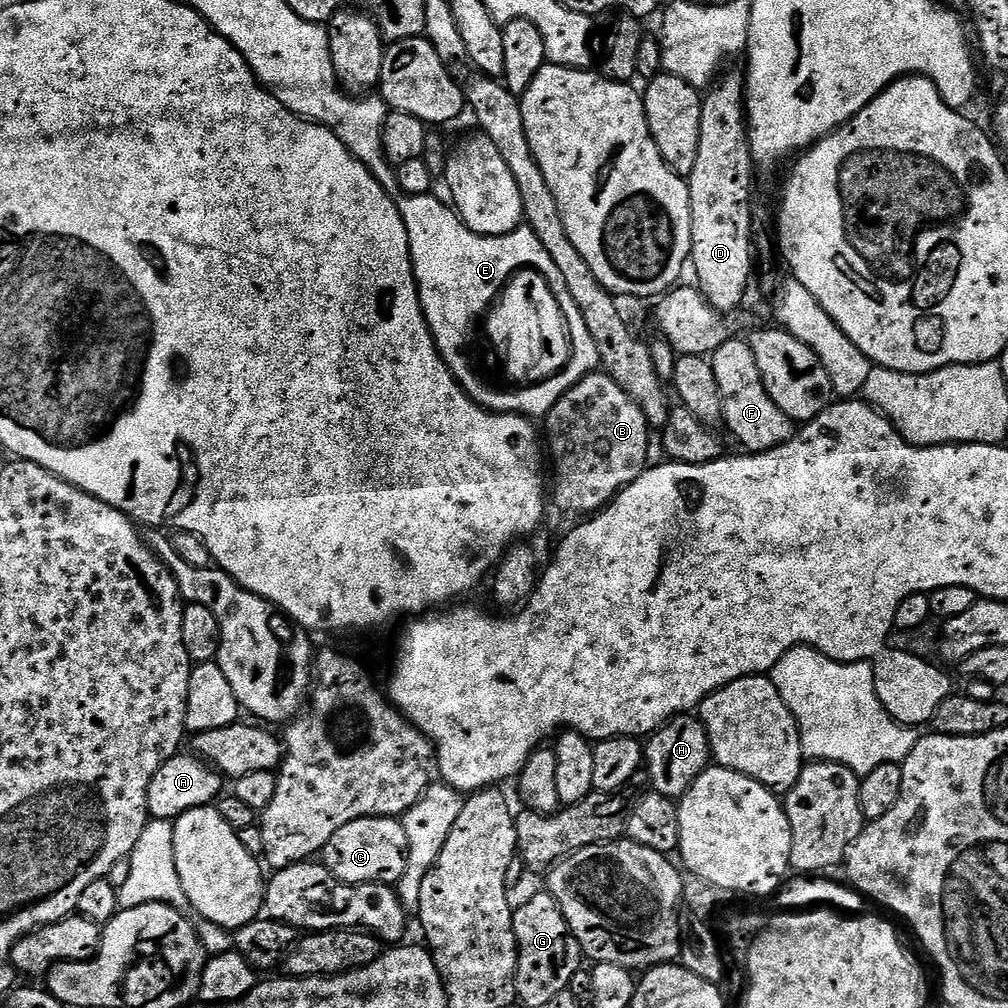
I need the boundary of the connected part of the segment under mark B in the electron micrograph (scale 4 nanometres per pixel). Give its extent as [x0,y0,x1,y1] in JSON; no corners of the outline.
[544,370,652,516]

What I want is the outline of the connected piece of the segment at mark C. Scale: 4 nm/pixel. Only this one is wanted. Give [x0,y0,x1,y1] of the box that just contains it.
[322,816,407,886]

